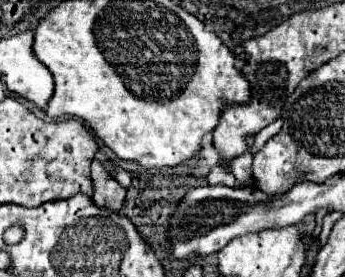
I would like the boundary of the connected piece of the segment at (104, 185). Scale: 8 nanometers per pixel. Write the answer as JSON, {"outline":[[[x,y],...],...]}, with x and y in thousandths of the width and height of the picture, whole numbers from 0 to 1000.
{"outline":[[[267,581],[267,675],[272,733],[284,733],[290,747],[313,747],[325,762],[348,762],[365,711],[365,682],[330,639],[313,632],[290,581]]]}

